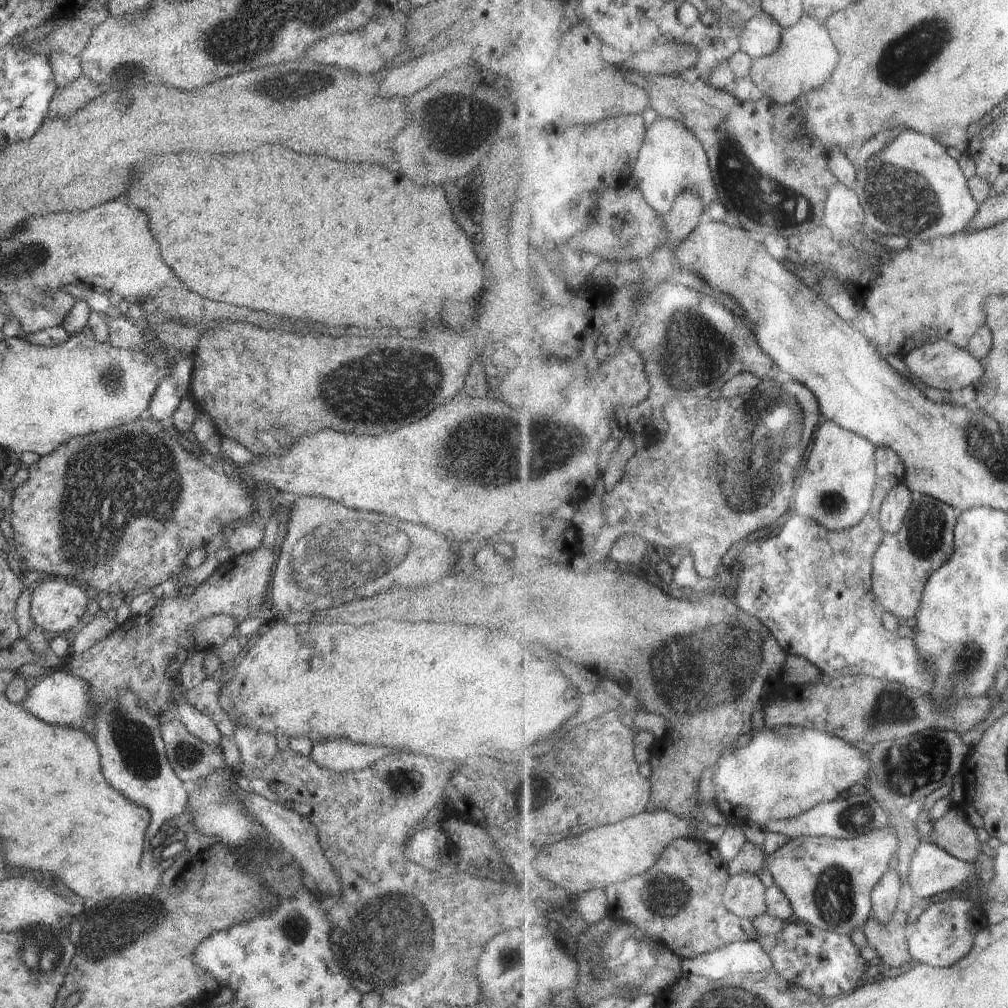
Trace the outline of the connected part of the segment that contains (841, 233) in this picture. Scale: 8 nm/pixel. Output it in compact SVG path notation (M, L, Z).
M838 184L834 188L834 194L830 194L830 202L826 207L826 226L830 226L838 242L844 242L859 230L862 222L866 222L866 212L862 208L858 192L846 184Z

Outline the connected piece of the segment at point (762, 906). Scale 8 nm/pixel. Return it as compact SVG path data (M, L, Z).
M756 873L731 875L730 884L726 887L726 906L730 906L730 910L734 910L734 914L740 914L742 918L760 918L769 913L767 887L768 884L761 879L761 875Z

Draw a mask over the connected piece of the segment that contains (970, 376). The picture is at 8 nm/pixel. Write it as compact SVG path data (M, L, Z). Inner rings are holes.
M947 340L931 342L926 346L914 349L912 354L909 354L906 358L906 364L914 372L913 375L920 378L920 384L924 384L925 387L926 384L932 384L933 388L938 386L938 388L948 390L948 392L958 390L958 388L966 388L986 374L982 362L969 349L963 349Z

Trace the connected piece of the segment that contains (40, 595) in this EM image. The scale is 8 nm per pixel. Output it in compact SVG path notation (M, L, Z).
M43 577L31 594L30 616L42 631L62 634L72 630L87 611L92 599L89 590L66 579Z

